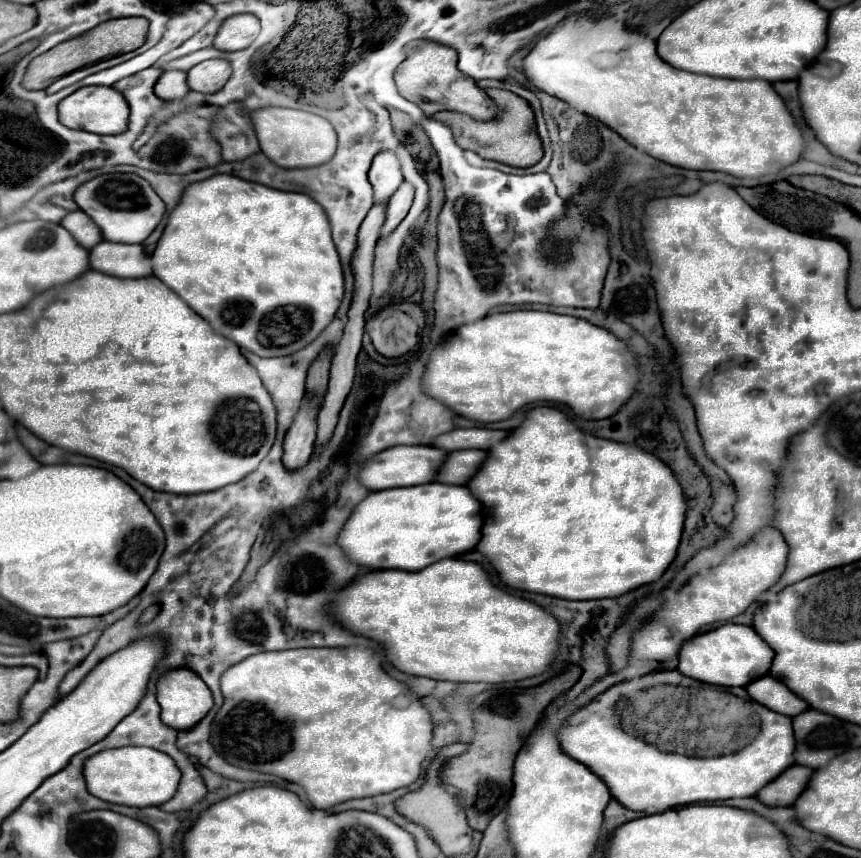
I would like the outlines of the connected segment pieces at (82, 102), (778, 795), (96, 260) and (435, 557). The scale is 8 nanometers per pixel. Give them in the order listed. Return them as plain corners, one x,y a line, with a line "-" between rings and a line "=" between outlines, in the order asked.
85,86
59,102
59,122
67,128
77,128
93,134
121,134
127,130
129,106
123,94
111,86
=
795,764
795,766
787,768
787,772
783,772
783,776
771,780
771,784
767,784
763,790
759,790
759,794
755,798
767,806
791,806
797,800
797,796
803,792
803,788
807,786
811,772
813,772
811,768
=
99,242
89,250
91,268
117,278
143,278
153,274
151,258
145,256
141,244
=
429,482
409,488
389,488
371,492
365,500
361,500
361,504
355,506
355,512
351,512
347,524
343,524
343,532
339,532
339,546
357,566
371,570
419,570
427,564
439,562
441,558
451,558
473,550
481,536
481,524
481,504
465,486

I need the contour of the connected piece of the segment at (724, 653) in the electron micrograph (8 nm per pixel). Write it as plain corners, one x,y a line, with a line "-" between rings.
723,624
715,630
703,632
687,640
679,652
679,672
699,682
715,686
747,686
749,682
765,676
773,662
773,650
765,640
755,636
751,626

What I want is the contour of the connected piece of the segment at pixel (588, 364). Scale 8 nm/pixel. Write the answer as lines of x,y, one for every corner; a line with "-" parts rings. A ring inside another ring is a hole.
513,310
513,312
499,312
499,314
485,316
485,320
477,320
473,324
459,326
455,332
451,332
451,336
445,336
433,348
429,362
425,366
425,374
423,374
421,384
423,384
423,392
427,392
427,396
433,396
441,404
447,404
447,408
451,408
451,412
455,412
463,418
469,418
469,420
475,420
475,422
499,422
499,420
513,416
519,408
523,408
531,402
559,402
559,404
569,406
579,416
585,416
585,418
591,418
591,420
607,418
607,416
613,416
629,400
637,380
639,380
639,376
637,376
637,364
635,364
633,352
619,338
615,338
611,332
607,332
605,328
593,326
591,322
575,318
575,316
561,316
561,314
539,312
539,310

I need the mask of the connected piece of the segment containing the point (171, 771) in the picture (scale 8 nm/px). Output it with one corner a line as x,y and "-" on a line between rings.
125,746
117,750
103,750
87,758
83,778
87,782
87,790
105,802
145,808
171,800
171,796
177,792
181,772
165,752
147,746

